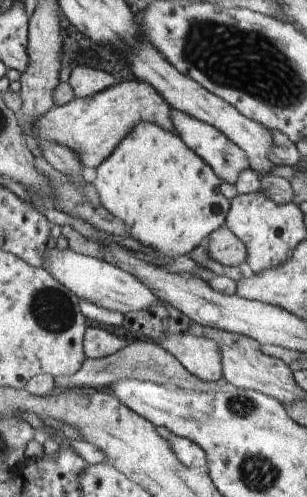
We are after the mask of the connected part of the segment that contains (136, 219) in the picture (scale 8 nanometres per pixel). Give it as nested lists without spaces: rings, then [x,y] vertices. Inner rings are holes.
[[[140,121],[134,127],[133,133],[96,169],[93,181],[102,204],[130,227],[131,237],[158,251],[159,257],[173,259],[179,255],[187,256],[199,245],[206,245],[211,233],[223,225],[231,202],[221,193],[221,182],[208,162],[196,154],[177,133],[148,121]]]

